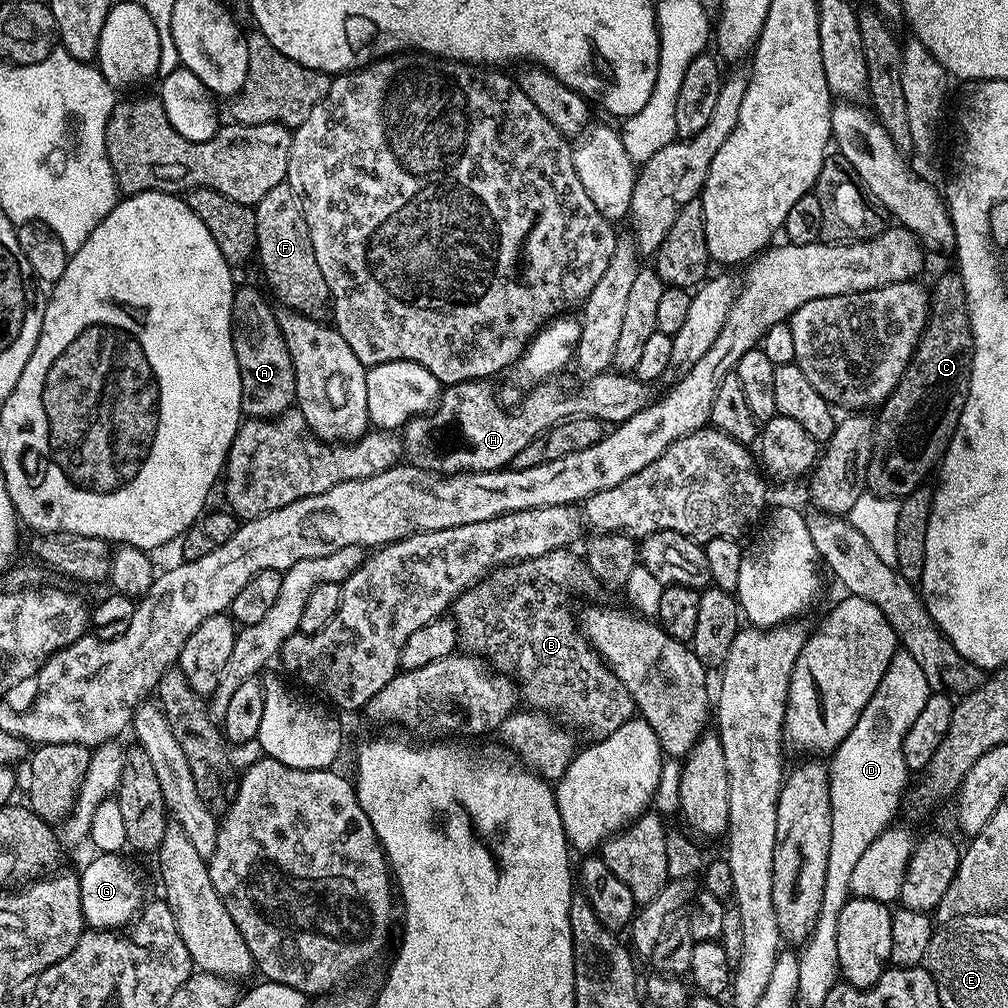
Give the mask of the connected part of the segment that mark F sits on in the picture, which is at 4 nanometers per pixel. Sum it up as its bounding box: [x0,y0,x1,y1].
[254,182,330,318]

